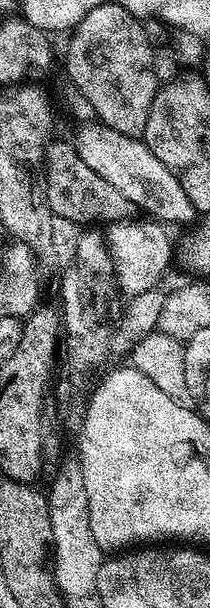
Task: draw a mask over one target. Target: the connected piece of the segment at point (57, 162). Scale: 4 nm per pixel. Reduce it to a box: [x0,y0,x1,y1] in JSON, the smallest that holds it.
[43,138,136,226]

